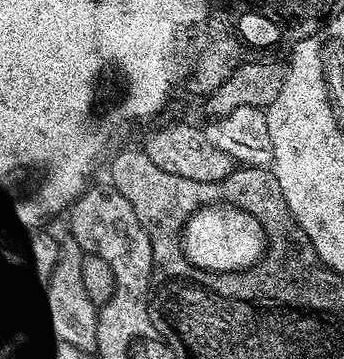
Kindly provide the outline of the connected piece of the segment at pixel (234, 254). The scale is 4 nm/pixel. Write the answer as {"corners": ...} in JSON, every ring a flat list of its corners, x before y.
{"corners":[[231,204,202,207,184,227,184,255,195,267,207,271,240,271,256,266,266,254,267,232,252,214]]}

